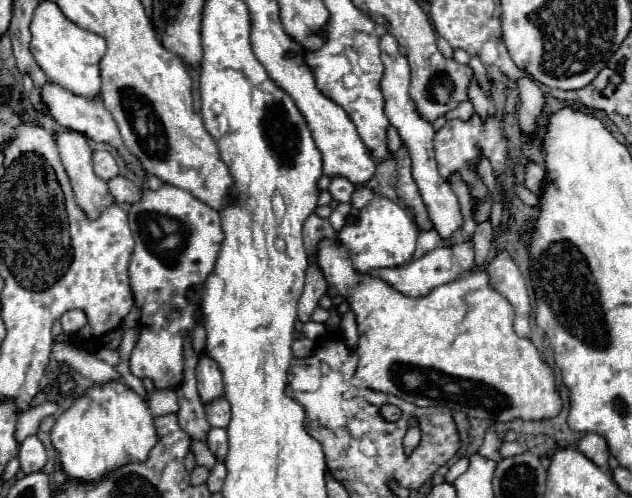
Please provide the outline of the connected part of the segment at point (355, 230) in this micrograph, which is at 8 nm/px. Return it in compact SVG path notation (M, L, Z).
M361 189L353 193L351 205L353 211L339 237L341 243L351 253L353 269L357 273L365 273L369 269L379 269L379 267L405 265L413 257L415 243L417 243L417 227L411 215L405 209L401 209L401 205L389 201L387 197L375 195L369 189Z

